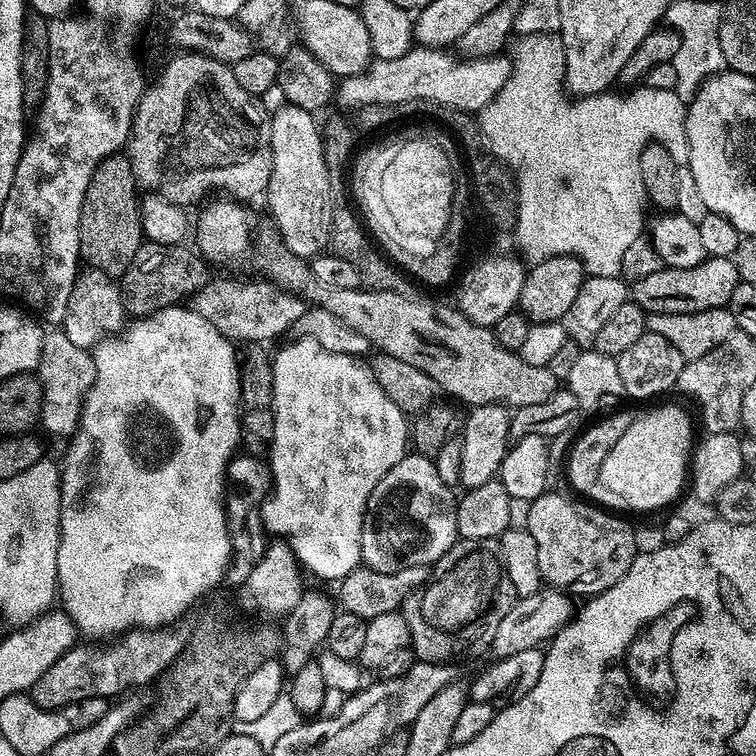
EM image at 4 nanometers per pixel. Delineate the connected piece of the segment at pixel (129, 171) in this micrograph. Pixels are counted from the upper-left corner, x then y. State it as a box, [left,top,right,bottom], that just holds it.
[80,154,146,275]

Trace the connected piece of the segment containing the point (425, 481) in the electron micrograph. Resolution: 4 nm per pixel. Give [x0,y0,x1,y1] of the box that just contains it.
[360,454,458,572]

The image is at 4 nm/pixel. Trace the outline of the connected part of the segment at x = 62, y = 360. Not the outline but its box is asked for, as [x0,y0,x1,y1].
[38,330,94,437]

